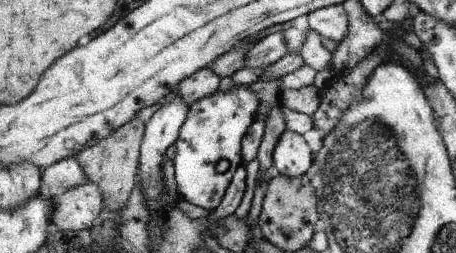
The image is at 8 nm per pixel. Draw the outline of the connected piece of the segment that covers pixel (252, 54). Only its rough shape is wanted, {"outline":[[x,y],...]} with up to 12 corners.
{"outline":[[283,32],[247,49],[246,67],[265,69],[288,53]]}

